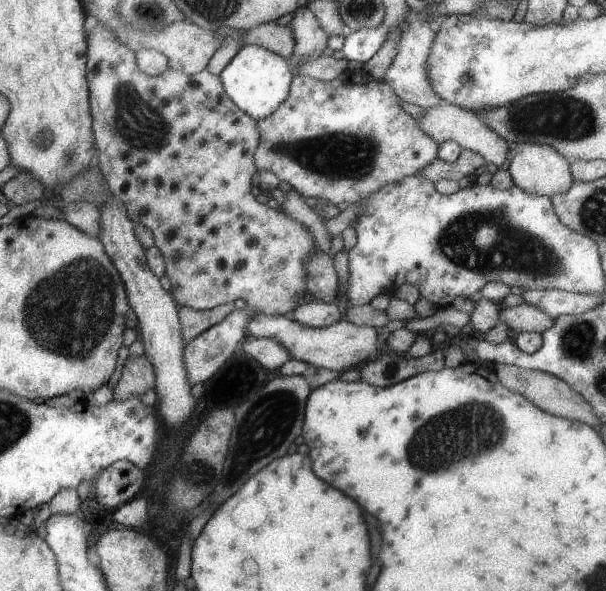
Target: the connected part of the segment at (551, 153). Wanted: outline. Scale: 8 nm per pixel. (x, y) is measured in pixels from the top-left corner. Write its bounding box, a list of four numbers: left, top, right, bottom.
[509,142,574,197]

